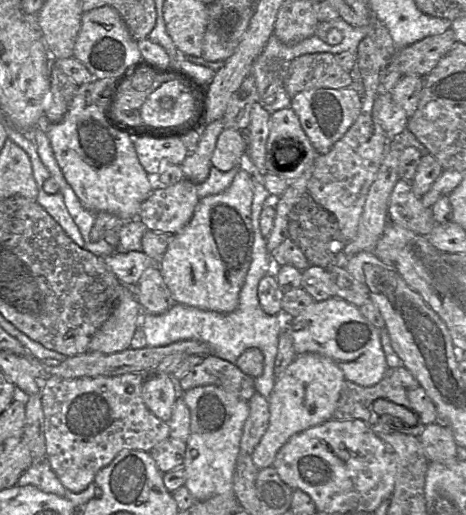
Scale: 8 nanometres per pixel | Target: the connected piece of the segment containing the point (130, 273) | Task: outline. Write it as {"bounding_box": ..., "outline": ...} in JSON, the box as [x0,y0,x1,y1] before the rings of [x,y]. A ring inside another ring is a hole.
{"bounding_box":[102,251,159,286],"outline":[[[142,251],[114,253],[102,258],[107,270],[115,275],[125,286],[136,286],[143,272],[151,267],[158,267],[159,259],[154,259]]]}

